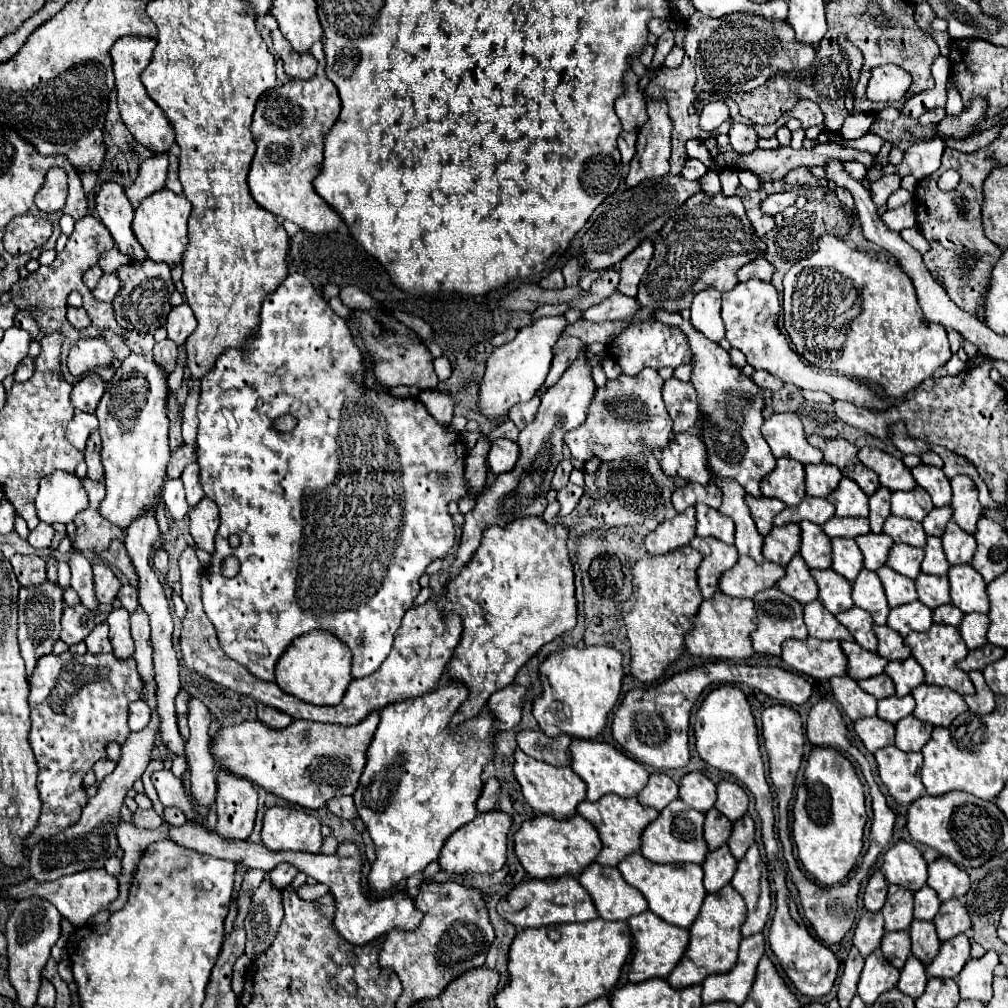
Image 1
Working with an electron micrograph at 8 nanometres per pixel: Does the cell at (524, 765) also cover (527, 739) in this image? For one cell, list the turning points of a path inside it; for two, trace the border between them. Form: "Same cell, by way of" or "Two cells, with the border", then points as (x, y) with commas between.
Two cells, with the border (517, 747), (521, 748), (528, 756), (531, 756), (536, 760), (547, 762), (548, 764), (553, 764), (554, 766), (562, 767), (570, 765)

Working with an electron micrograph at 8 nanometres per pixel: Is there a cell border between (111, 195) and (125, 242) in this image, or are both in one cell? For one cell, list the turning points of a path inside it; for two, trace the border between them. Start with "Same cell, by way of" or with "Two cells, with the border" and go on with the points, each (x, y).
Same cell, by way of (114, 219)

